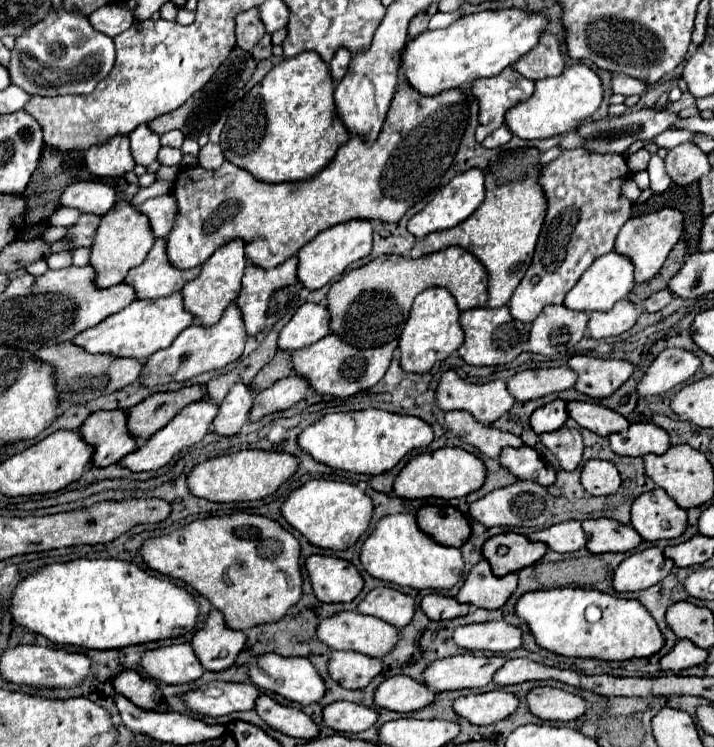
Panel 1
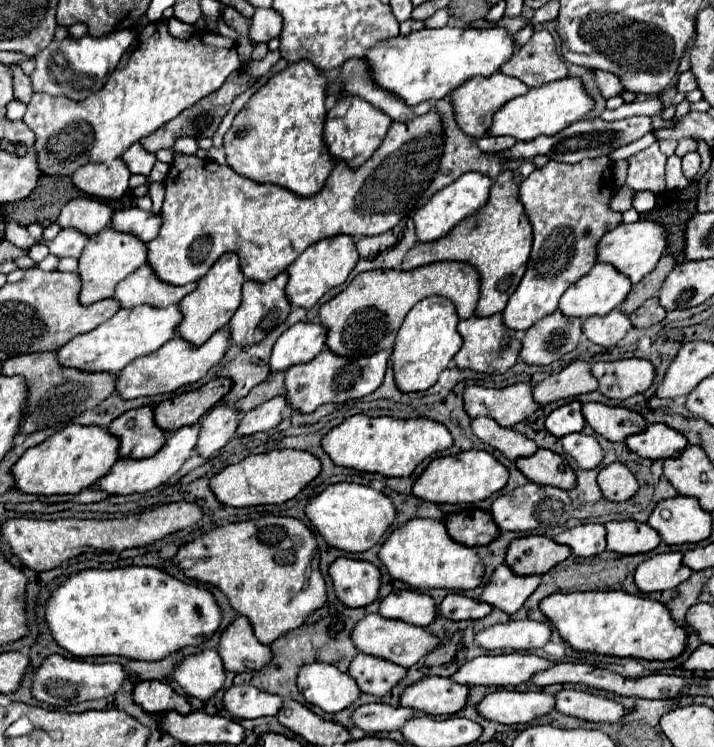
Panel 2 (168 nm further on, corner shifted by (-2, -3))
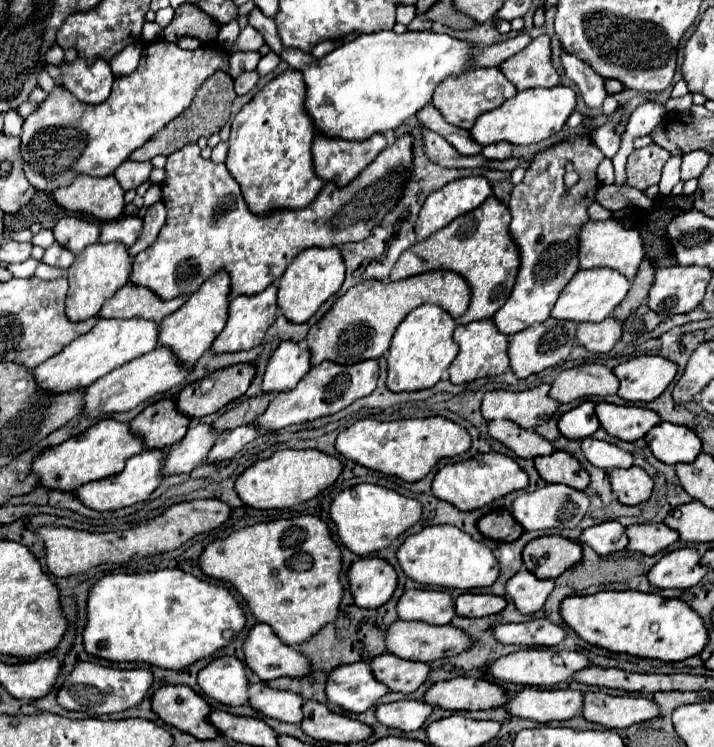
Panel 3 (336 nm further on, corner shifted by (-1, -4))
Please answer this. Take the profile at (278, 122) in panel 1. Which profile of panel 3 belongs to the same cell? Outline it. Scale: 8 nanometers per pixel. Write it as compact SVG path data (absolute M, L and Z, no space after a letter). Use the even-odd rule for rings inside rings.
M288 68L244 104L232 122L226 166L240 184L244 200L254 214L266 214L276 208L306 208L324 186L322 178L314 174L314 122L304 102L306 84L302 72Z

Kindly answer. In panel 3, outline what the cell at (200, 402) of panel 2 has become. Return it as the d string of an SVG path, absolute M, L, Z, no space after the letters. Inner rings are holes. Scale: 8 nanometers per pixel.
M234 364L212 372L208 378L214 380L212 390L200 392L200 386L188 384L176 400L176 410L188 418L204 418L218 412L226 404L240 398L254 378L254 368L250 364Z

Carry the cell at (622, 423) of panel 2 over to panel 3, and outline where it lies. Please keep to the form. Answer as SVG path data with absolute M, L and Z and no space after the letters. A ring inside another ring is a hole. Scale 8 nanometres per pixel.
M600 402L596 404L596 416L600 426L614 438L624 442L634 442L642 438L652 426L660 424L660 416L648 408L640 406L618 406Z

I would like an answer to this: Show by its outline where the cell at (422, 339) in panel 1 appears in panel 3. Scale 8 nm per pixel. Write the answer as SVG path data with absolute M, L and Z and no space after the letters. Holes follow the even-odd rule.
M422 304L412 310L398 326L388 350L388 388L392 392L410 392L432 388L448 370L458 354L458 344L452 340L456 328L454 318L440 306Z

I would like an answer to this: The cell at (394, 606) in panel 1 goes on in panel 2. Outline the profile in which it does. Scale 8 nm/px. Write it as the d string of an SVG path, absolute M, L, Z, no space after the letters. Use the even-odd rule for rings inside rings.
M413 589L395 591L389 597L385 597L381 601L379 613L383 617L401 619L405 623L415 623L421 627L427 627L429 623L433 623L433 619L439 617L435 599L427 593L419 593Z

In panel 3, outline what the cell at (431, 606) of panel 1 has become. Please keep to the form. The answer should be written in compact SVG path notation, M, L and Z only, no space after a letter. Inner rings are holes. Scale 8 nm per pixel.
M460 594L456 598L456 614L464 618L482 618L488 614L498 614L506 606L506 598L490 594Z

